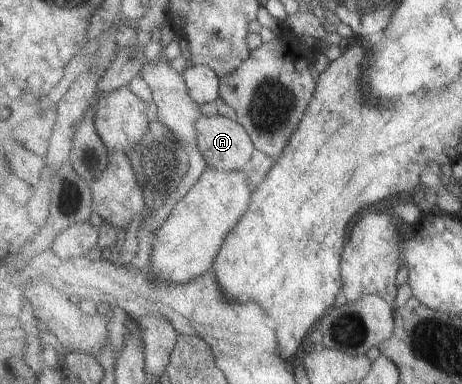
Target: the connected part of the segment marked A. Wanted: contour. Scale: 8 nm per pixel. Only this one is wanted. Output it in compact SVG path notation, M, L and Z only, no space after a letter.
M202 116L195 126L197 142L209 168L225 172L244 170L258 151L246 128L228 117Z

